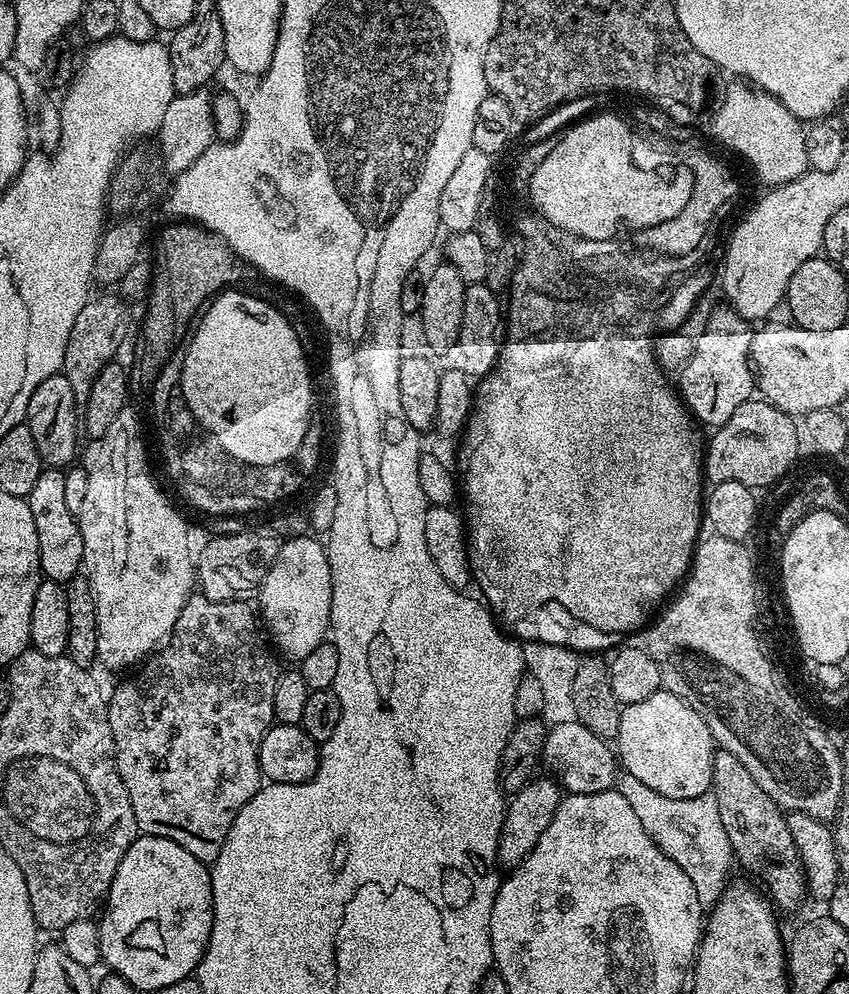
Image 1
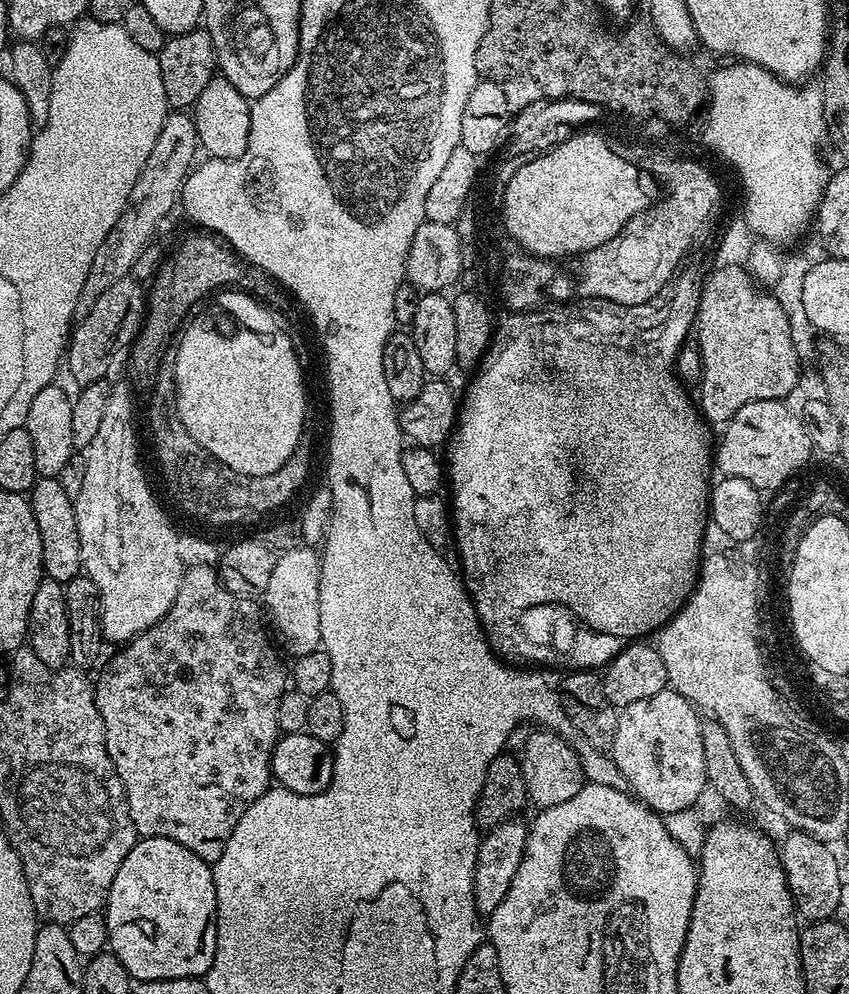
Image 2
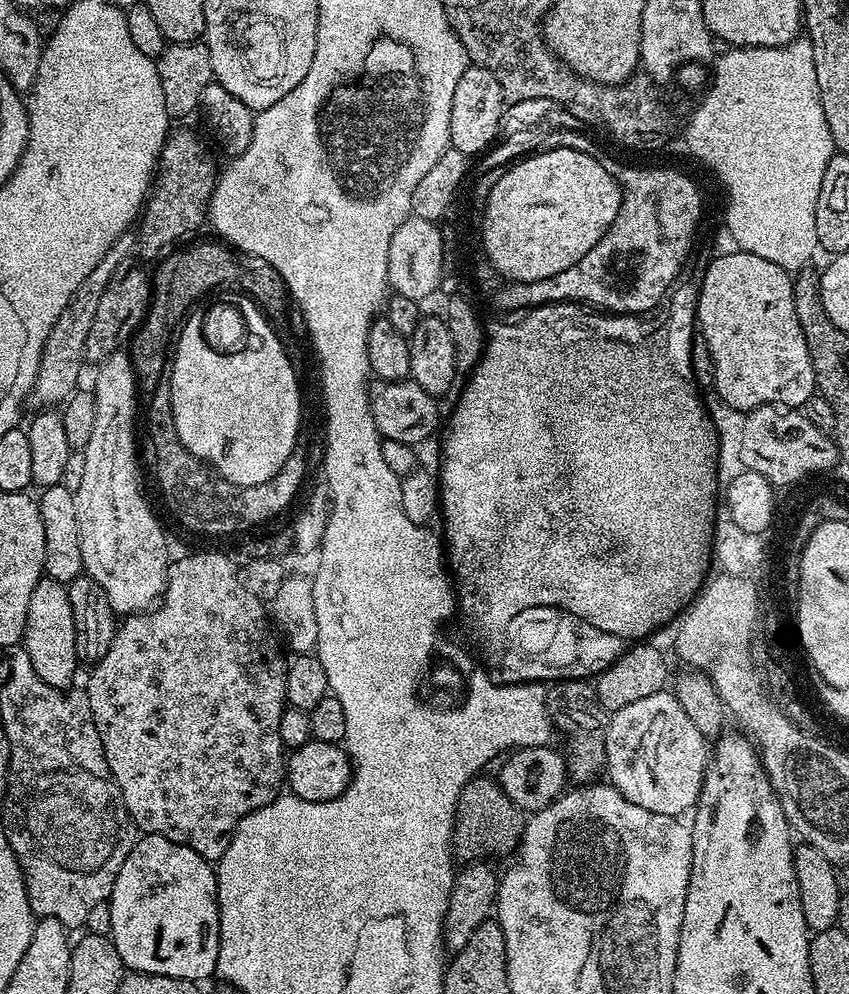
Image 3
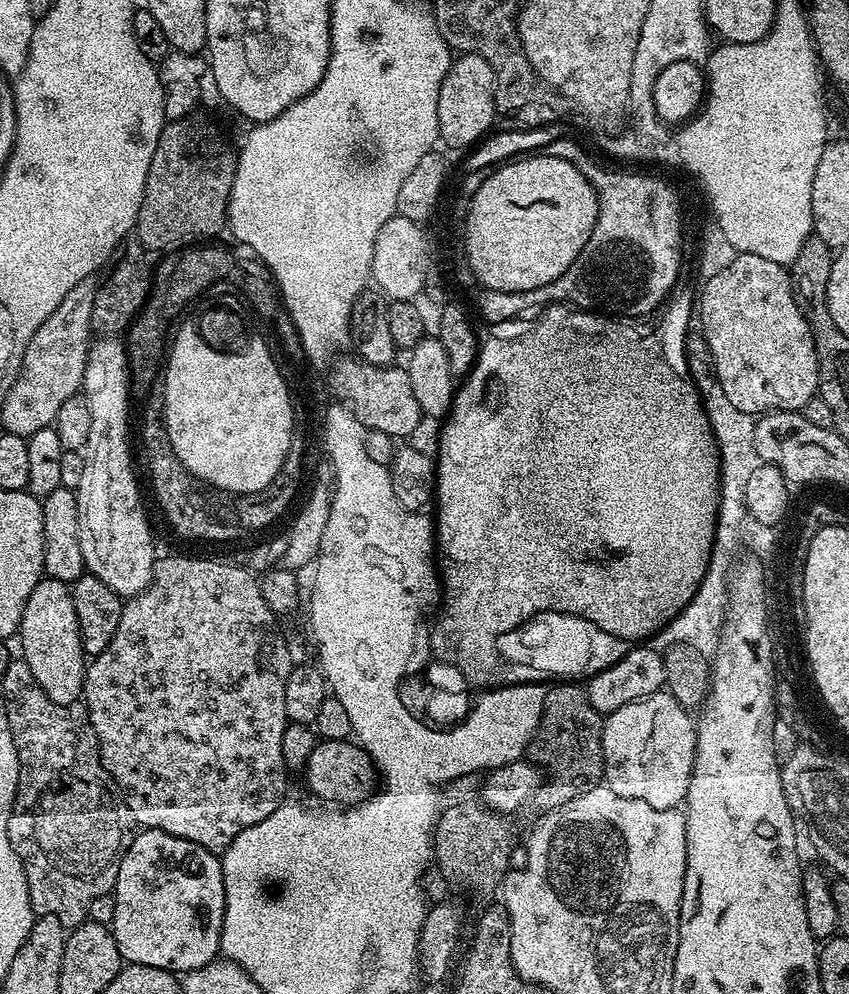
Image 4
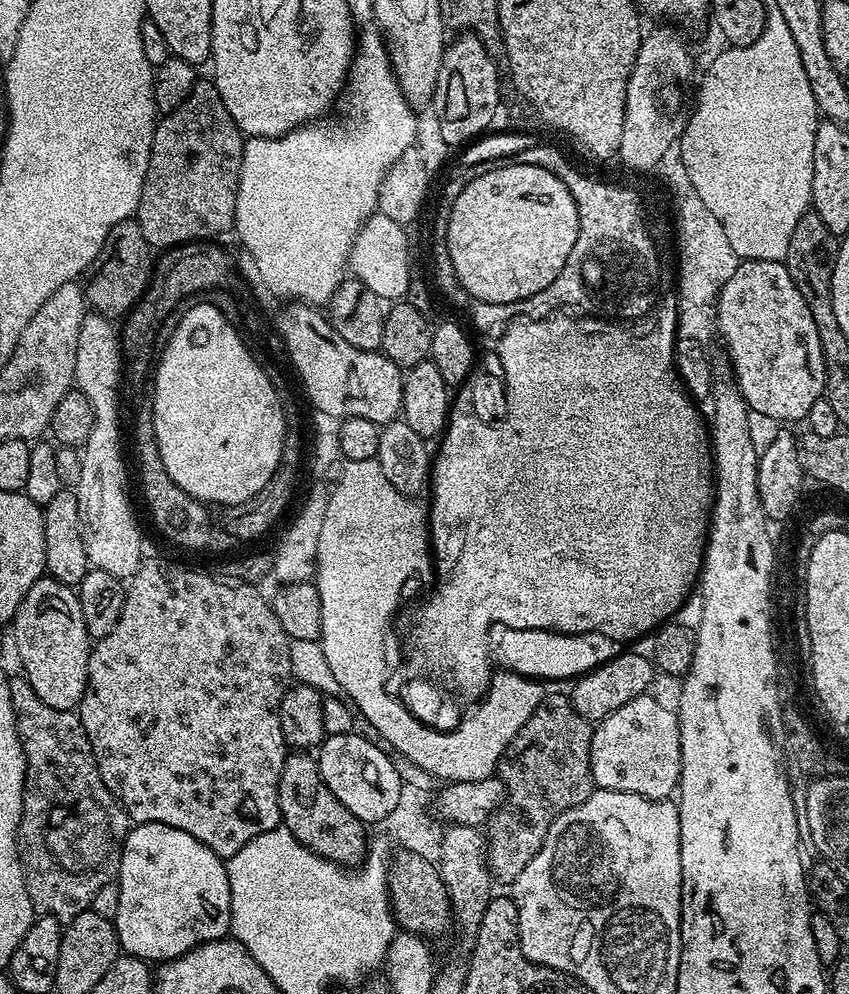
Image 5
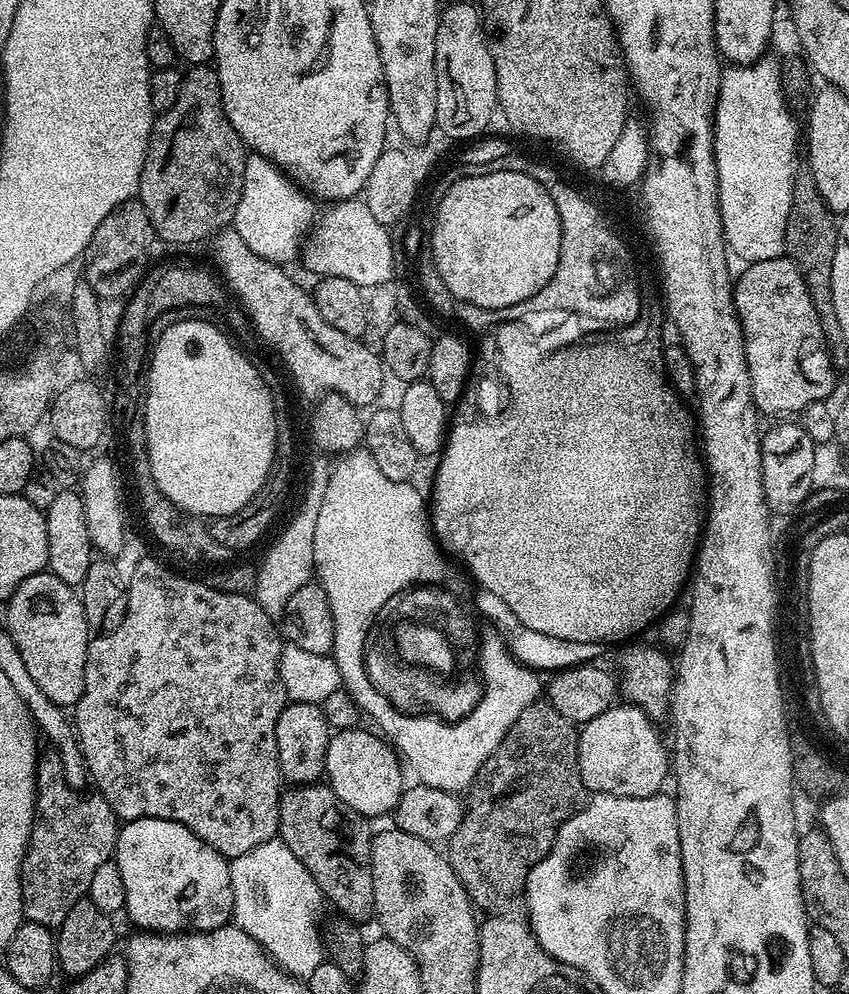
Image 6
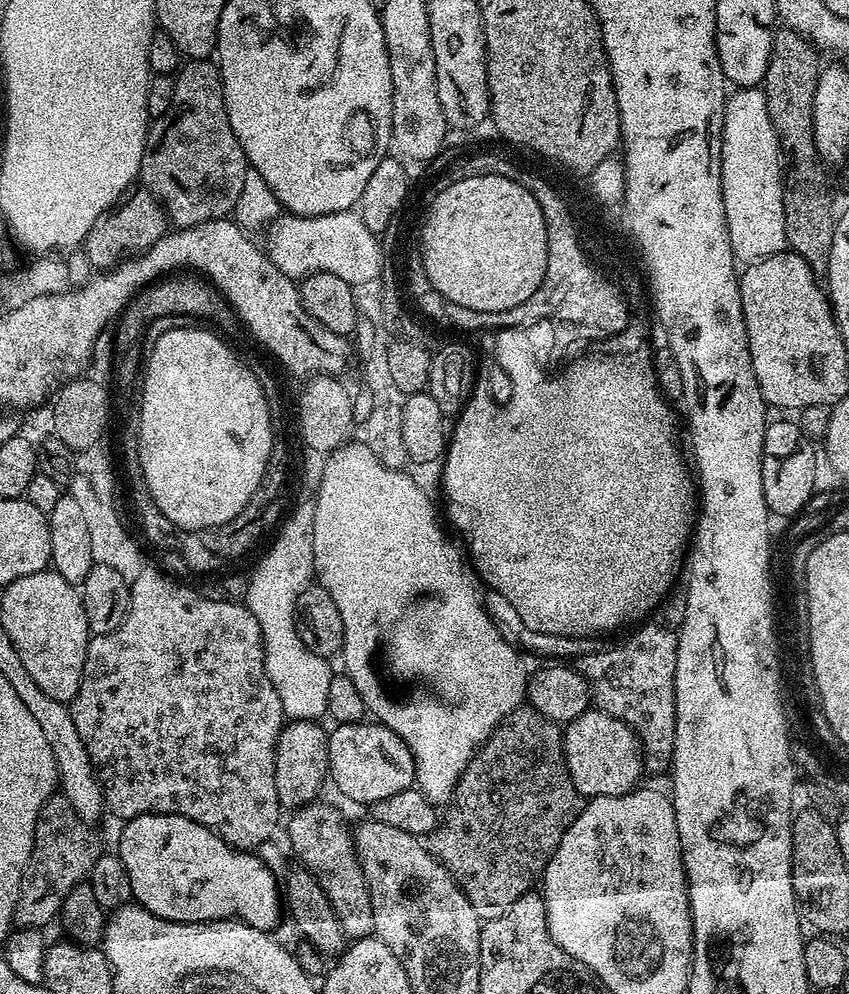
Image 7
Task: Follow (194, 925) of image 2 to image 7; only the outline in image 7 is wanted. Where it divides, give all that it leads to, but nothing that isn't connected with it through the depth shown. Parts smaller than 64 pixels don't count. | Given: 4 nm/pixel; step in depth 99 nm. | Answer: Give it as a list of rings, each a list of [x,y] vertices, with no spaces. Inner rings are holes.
[[[151,812],[127,821],[120,832],[118,855],[126,874],[130,874],[132,900],[163,920],[183,924],[205,924],[208,920],[230,920],[235,917],[258,930],[271,933],[280,920],[282,892],[276,889],[277,873],[269,868],[259,855],[248,850],[237,850],[211,832],[206,826],[194,822],[189,816],[167,816]]]

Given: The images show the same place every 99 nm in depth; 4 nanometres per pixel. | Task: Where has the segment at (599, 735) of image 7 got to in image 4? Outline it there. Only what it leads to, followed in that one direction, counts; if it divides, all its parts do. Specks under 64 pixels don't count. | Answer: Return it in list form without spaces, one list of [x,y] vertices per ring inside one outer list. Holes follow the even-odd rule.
[[[666,690],[607,713],[602,734],[606,787],[622,798],[638,798],[654,810],[679,809],[688,799],[694,770],[697,721],[692,716]]]

